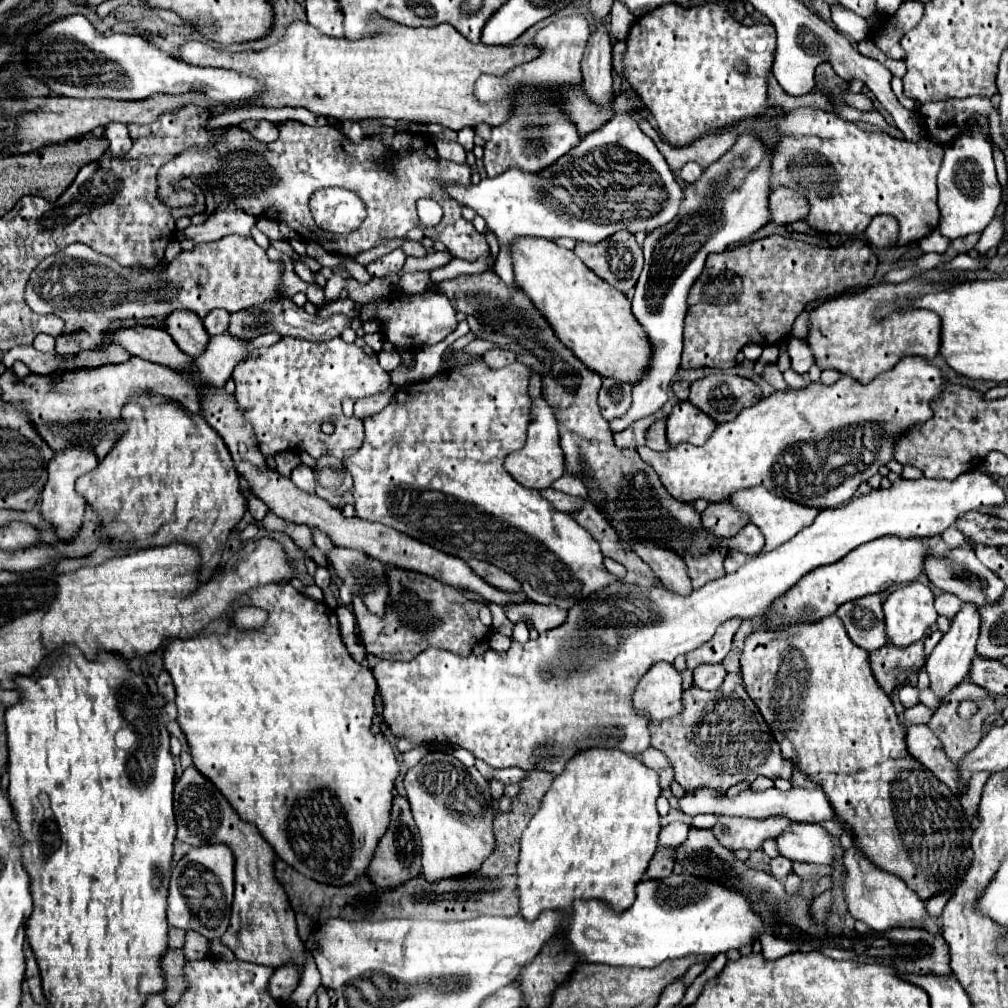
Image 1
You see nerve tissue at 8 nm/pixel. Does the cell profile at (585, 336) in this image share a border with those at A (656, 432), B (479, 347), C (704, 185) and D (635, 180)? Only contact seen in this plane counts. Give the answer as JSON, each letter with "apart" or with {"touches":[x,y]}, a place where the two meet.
{"A":"apart","B":"apart","C":{"touches":[647,342]},"D":{"touches":[521,237]}}

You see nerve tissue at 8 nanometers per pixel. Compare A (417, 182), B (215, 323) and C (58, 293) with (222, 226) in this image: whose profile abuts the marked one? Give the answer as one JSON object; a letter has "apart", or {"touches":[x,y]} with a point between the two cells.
{"A":{"touches":[236,208]},"B":"apart","C":{"touches":[223,237]}}

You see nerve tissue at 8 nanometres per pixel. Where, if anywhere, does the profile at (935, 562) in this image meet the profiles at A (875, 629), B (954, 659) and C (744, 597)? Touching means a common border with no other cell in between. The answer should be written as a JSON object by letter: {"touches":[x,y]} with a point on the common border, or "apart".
{"A":"apart","B":{"touches":[973,602]},"C":{"touches":[932,535]}}

